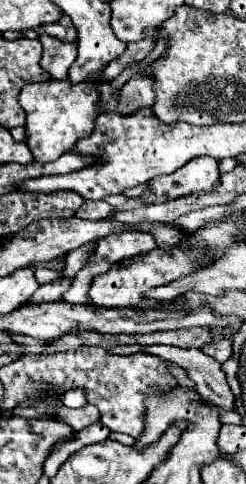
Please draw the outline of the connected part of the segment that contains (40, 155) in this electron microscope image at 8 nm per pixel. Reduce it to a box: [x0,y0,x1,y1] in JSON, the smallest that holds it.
[18,81,98,161]

